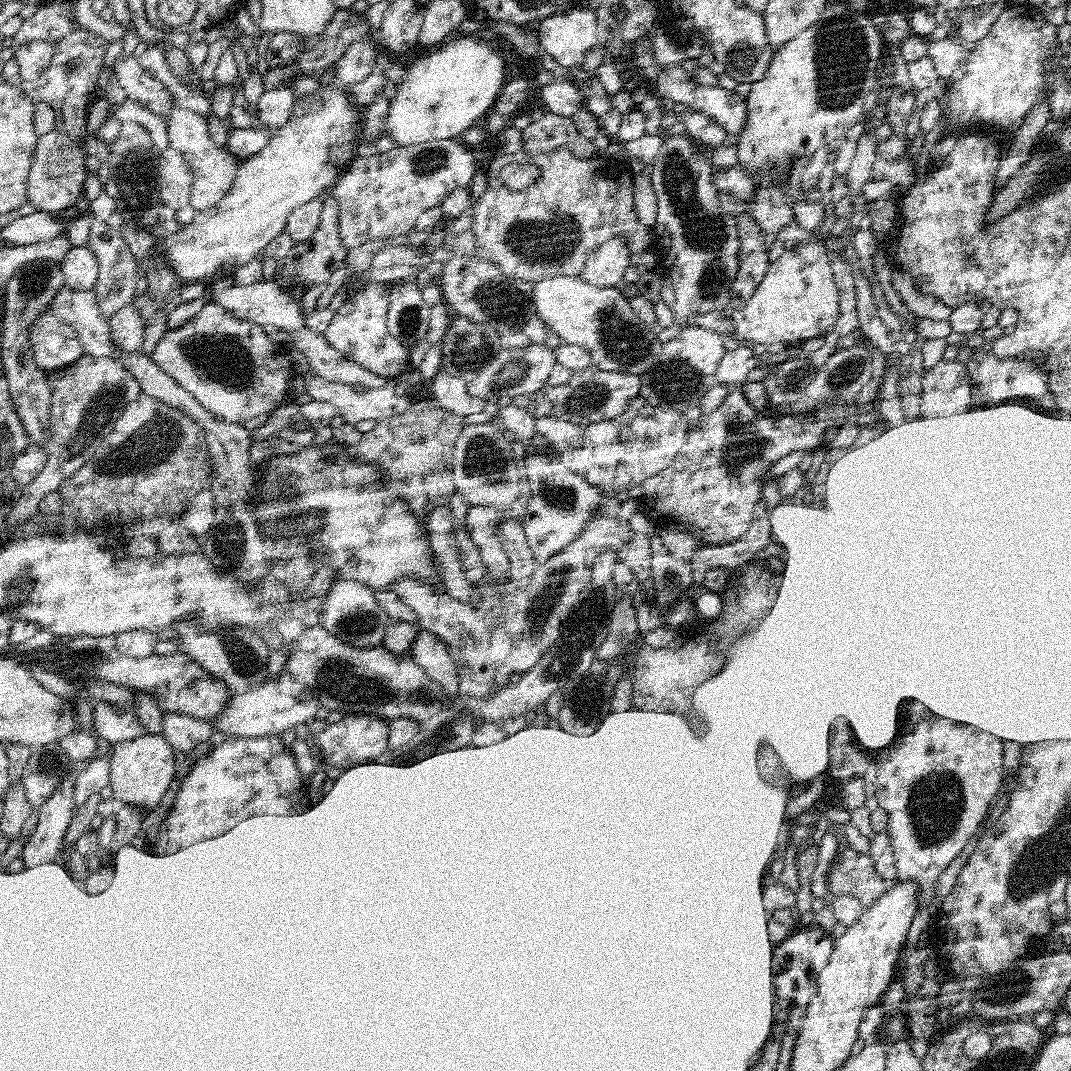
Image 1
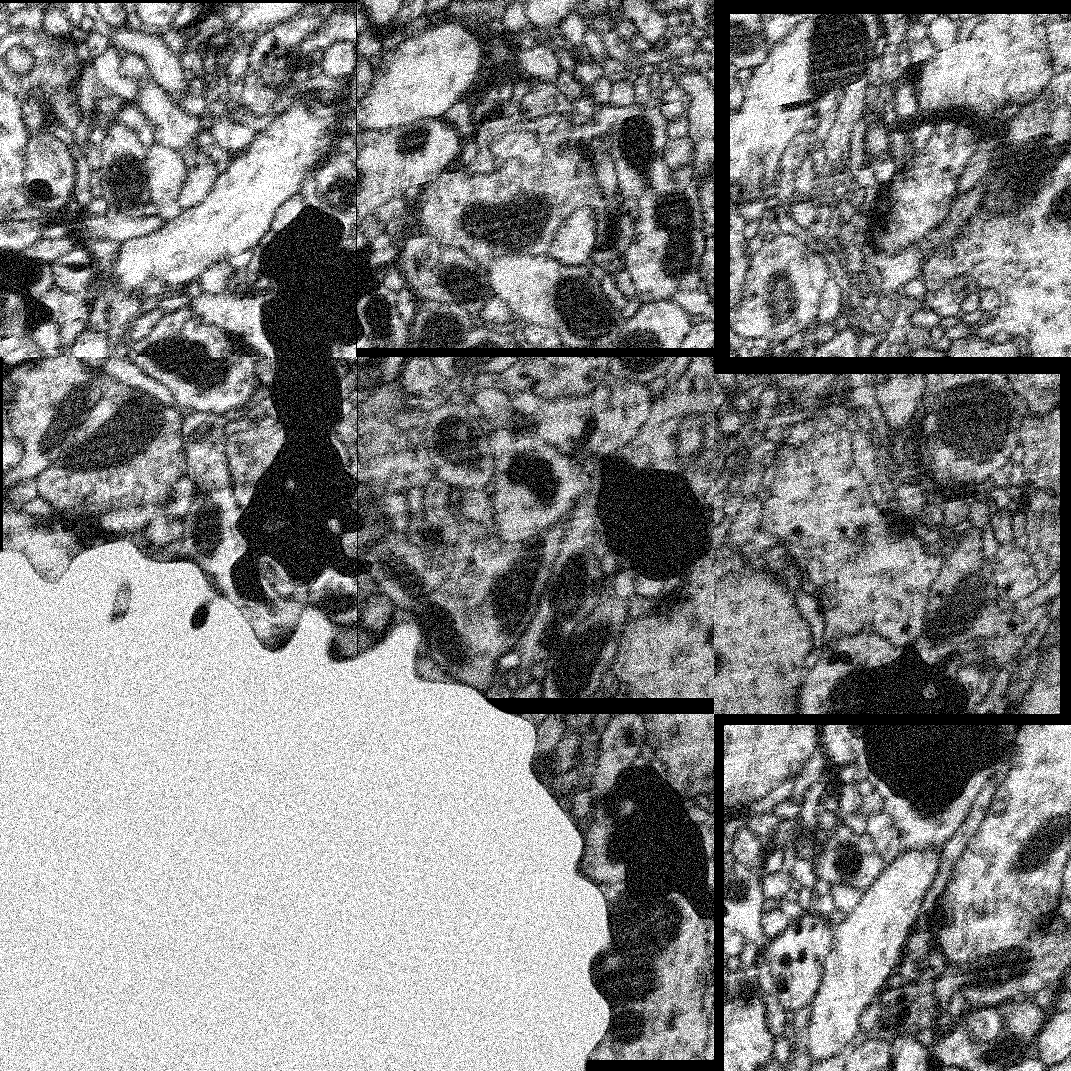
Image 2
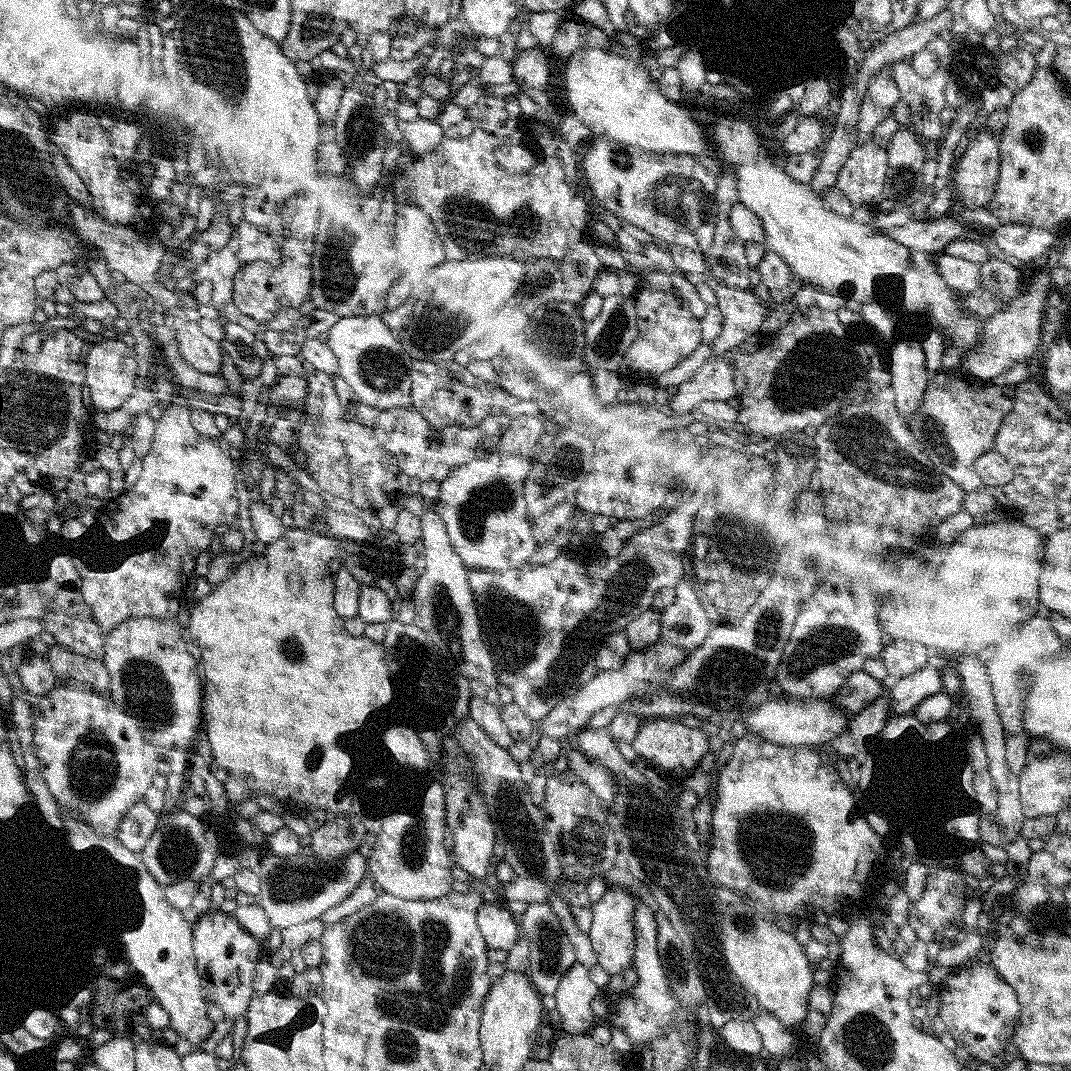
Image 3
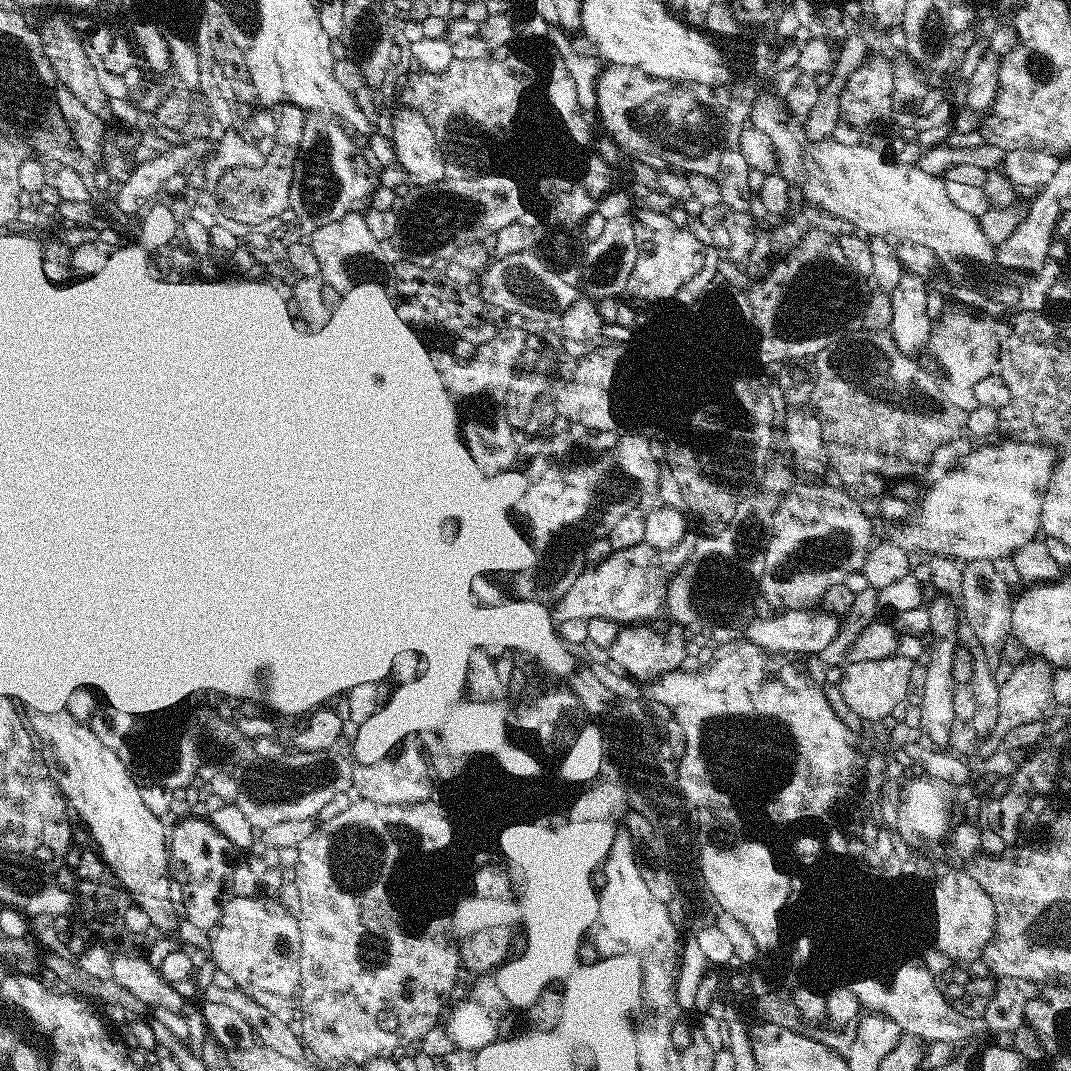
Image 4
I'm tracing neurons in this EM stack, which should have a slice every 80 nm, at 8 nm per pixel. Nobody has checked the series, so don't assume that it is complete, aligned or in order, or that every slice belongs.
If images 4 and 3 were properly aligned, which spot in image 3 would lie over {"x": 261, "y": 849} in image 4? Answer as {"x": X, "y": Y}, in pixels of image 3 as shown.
{"x": 286, "y": 945}

